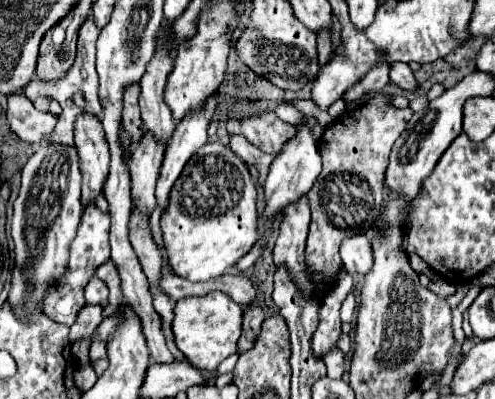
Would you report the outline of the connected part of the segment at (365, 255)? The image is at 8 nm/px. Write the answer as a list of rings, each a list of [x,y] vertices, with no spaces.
[[[363,234],[351,236],[349,240],[345,240],[345,244],[341,244],[341,258],[349,274],[365,276],[373,268],[371,242]]]

